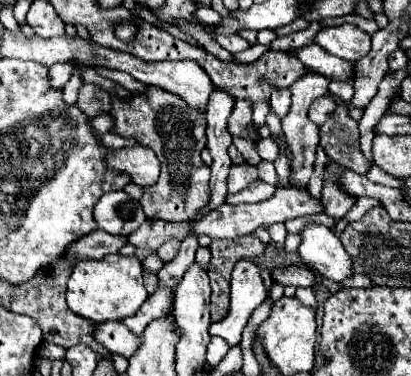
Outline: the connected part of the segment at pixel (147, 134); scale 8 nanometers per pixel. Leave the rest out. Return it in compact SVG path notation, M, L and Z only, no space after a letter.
M150 87L146 95L134 95L134 99L130 99L128 103L122 103L120 99L112 97L112 111L116 117L116 131L124 137L134 137L138 139L142 145L152 147L162 163L162 173L156 185L146 187L144 195L140 199L140 205L144 209L144 215L148 219L164 219L164 221L190 221L196 213L200 213L200 209L204 209L210 203L210 165L206 165L200 157L200 151L206 147L206 117L202 117L202 113L194 113L194 109L190 109L186 105L184 99L180 99L178 95L172 95L164 89L158 87Z

